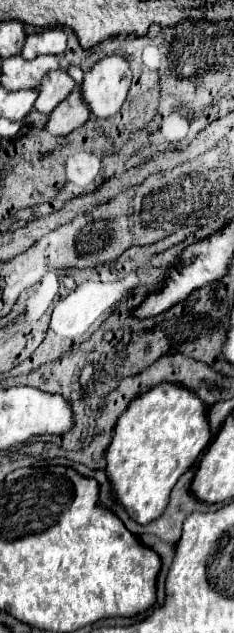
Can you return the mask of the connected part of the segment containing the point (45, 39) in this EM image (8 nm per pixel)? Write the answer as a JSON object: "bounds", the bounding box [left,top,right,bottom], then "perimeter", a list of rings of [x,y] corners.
{"bounds":[20,29,66,59],"perimeter":[[[46,29],[26,37],[20,51],[22,57],[34,59],[38,55],[62,55],[66,51],[66,33],[60,29]]]}

